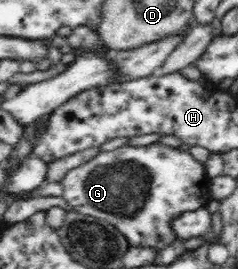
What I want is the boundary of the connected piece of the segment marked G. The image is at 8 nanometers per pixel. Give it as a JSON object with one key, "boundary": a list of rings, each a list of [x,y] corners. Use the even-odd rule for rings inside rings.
{"boundary":[[[158,143],[147,146],[123,145],[111,151],[101,151],[89,162],[70,170],[60,180],[63,185],[62,197],[70,206],[70,210],[106,220],[125,235],[130,248],[148,246],[154,248],[157,253],[167,248],[177,237],[171,227],[173,218],[207,207],[212,200],[212,194],[206,190],[209,182],[210,178],[203,163],[195,160],[189,151]]]}

